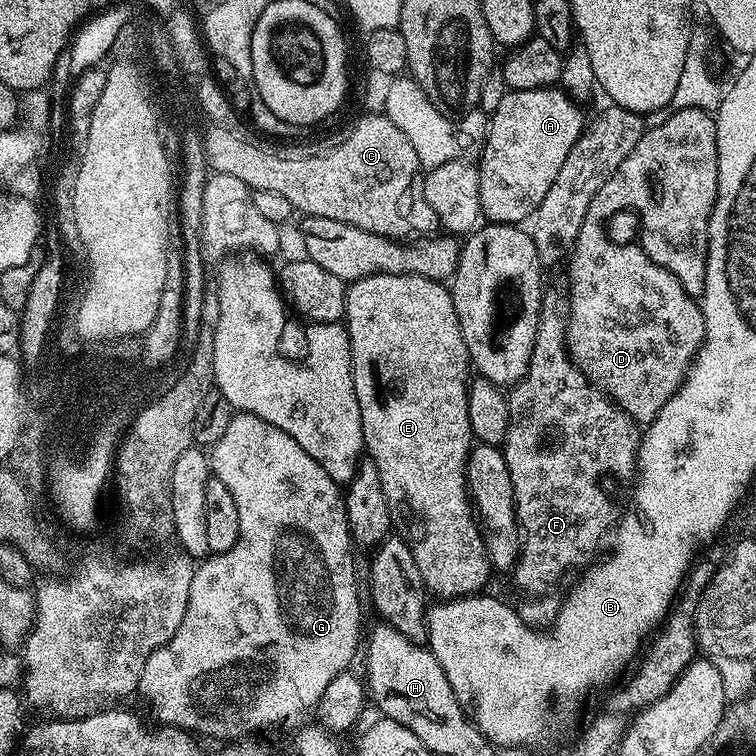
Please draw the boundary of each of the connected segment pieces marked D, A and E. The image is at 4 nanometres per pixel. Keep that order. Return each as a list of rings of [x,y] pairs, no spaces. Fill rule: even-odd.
[[[687,107],[686,110],[674,110],[669,113],[667,119],[659,121],[644,132],[642,138],[638,140],[638,145],[626,154],[626,158],[613,176],[606,182],[598,194],[594,195],[594,200],[590,203],[590,208],[582,222],[581,229],[575,238],[575,243],[571,245],[570,255],[567,257],[568,276],[572,279],[572,292],[568,296],[568,334],[566,337],[566,347],[568,355],[584,369],[588,379],[597,385],[606,396],[612,397],[617,404],[623,408],[625,414],[637,425],[647,426],[652,419],[666,406],[666,402],[680,389],[680,383],[684,381],[684,375],[688,373],[688,365],[692,363],[696,352],[704,341],[704,315],[699,303],[694,299],[699,297],[704,290],[704,275],[706,274],[706,254],[708,253],[708,223],[710,214],[714,210],[714,202],[718,194],[718,158],[717,158],[717,128],[715,117],[706,111],[698,110],[697,107]],[[616,211],[635,212],[639,220],[638,243],[628,245],[616,245],[607,237],[604,219],[614,214]]]
[[[563,88],[508,90],[498,108],[490,114],[488,137],[478,157],[480,211],[493,224],[523,225],[539,208],[566,154],[578,142],[586,127],[586,115]]]
[[[376,272],[351,281],[347,289],[342,320],[350,338],[354,394],[362,414],[364,451],[367,459],[378,466],[395,535],[410,546],[414,566],[418,566],[424,587],[433,597],[436,595],[441,601],[458,600],[461,596],[483,593],[484,583],[494,569],[488,561],[485,533],[478,523],[464,476],[474,443],[470,414],[466,410],[470,361],[449,285],[425,276]]]

